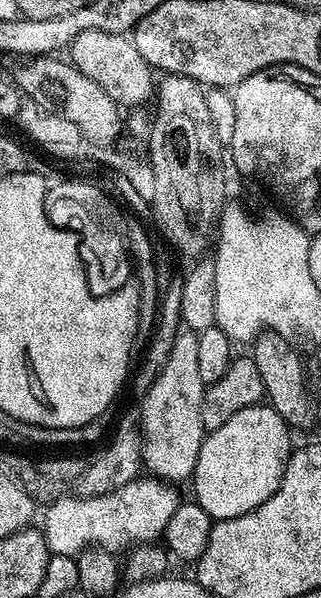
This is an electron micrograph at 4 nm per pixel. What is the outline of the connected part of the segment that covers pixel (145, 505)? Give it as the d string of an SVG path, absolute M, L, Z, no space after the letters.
M139 476L108 495L92 498L64 496L50 503L41 529L51 553L75 558L88 546L103 546L106 550L120 552L130 546L151 544L162 539L165 524L169 524L169 516L173 516L179 506L181 495L174 490L174 485L154 476L146 477Z

